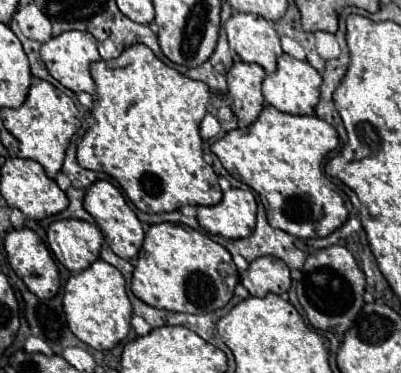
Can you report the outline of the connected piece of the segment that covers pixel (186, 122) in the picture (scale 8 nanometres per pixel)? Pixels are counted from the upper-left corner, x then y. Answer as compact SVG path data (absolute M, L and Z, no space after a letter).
M131 45L117 59L91 63L91 77L97 85L91 111L95 123L77 147L77 161L81 167L111 175L131 203L145 213L177 211L183 205L217 205L217 201L221 201L223 193L217 175L211 165L203 161L199 137L199 123L209 103L209 87L205 83L193 81L165 65L147 45Z

